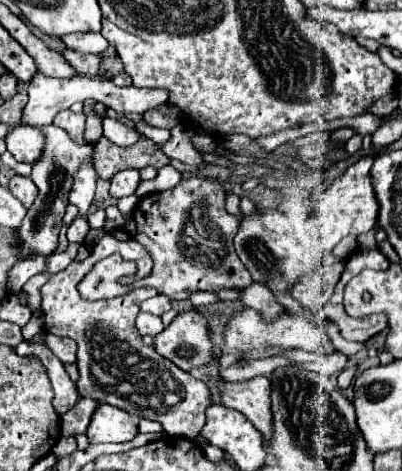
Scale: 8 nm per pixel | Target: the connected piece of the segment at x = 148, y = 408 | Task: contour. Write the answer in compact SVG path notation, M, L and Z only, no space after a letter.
M121 228L105 232L105 236L93 244L89 258L73 260L65 270L53 274L41 286L41 312L45 314L45 330L55 336L73 338L77 342L77 390L81 396L91 396L97 402L117 406L137 418L157 420L165 426L163 430L167 434L193 440L205 424L205 408L211 404L209 388L189 372L183 372L171 364L171 360L159 356L155 348L145 346L135 328L139 304L155 296L157 290L137 288L125 296L97 302L87 302L77 292L77 284L99 260L99 256L109 256L109 240L133 240L133 236Z

